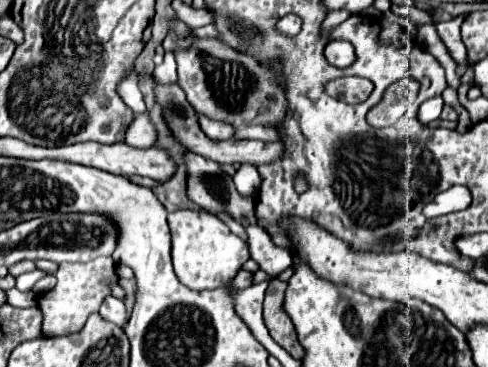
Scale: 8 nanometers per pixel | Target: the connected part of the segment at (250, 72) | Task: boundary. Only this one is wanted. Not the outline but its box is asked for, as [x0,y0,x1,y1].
[176,39,286,127]

